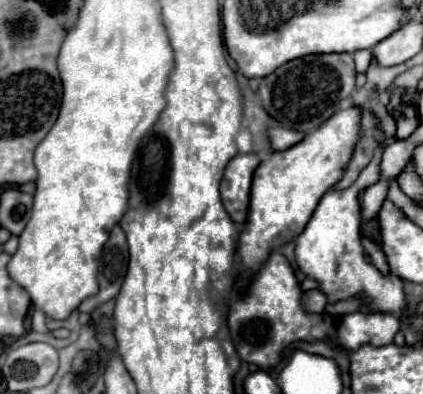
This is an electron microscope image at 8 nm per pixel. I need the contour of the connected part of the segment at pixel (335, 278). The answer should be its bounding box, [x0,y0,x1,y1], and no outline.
[295,148,405,314]

